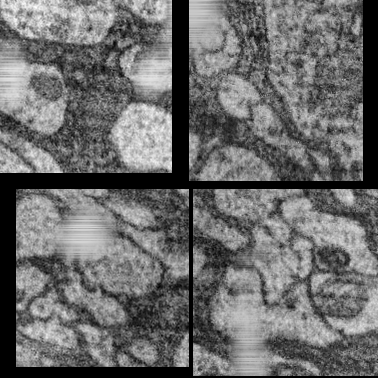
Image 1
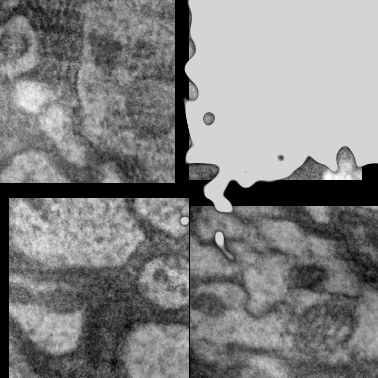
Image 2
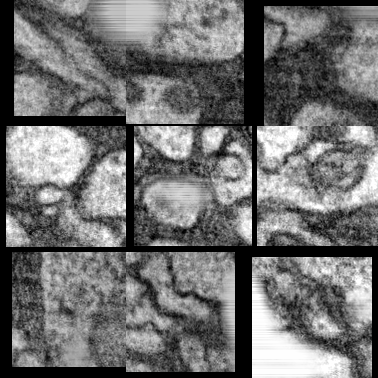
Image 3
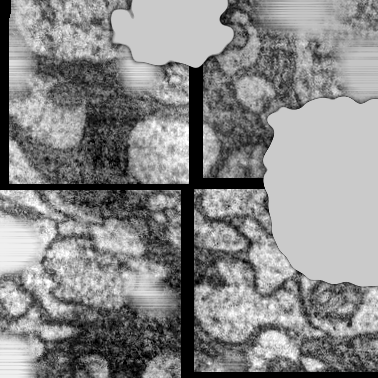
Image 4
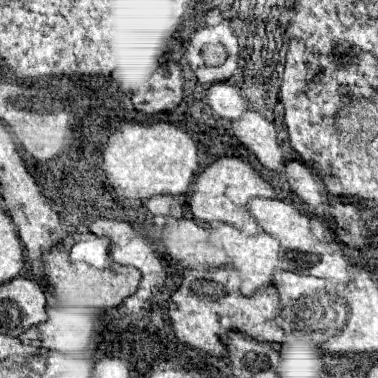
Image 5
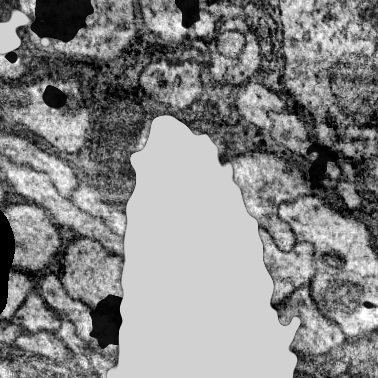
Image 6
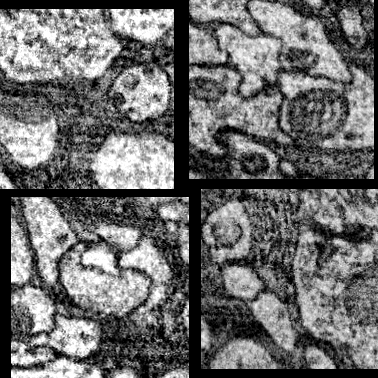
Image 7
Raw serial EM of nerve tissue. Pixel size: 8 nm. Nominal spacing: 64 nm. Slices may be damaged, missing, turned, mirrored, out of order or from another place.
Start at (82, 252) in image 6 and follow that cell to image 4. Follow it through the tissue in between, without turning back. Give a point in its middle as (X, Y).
(98, 280)

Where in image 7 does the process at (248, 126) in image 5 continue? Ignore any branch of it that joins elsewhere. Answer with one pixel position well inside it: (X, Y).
(269, 310)

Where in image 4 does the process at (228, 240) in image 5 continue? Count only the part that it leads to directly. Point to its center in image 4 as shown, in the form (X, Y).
(277, 258)

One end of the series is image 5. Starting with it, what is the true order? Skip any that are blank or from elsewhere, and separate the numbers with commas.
5, 7, 2, 4, 3, 1, 6

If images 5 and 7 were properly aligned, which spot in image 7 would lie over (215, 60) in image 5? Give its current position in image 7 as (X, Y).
(227, 240)

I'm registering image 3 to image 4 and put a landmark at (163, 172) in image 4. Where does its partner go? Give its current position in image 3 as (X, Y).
(34, 173)

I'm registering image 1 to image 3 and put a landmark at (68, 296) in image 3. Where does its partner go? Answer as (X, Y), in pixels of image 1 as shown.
(293, 47)

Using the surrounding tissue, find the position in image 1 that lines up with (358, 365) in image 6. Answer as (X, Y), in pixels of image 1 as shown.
(362, 363)

